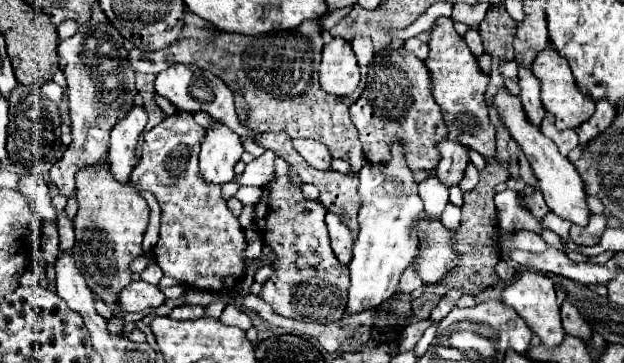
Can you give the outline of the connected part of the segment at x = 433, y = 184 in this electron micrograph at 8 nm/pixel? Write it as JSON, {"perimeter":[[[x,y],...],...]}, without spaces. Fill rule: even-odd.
{"perimeter":[[[427,178],[419,184],[419,196],[429,214],[441,216],[447,206],[447,186],[437,178]]]}

